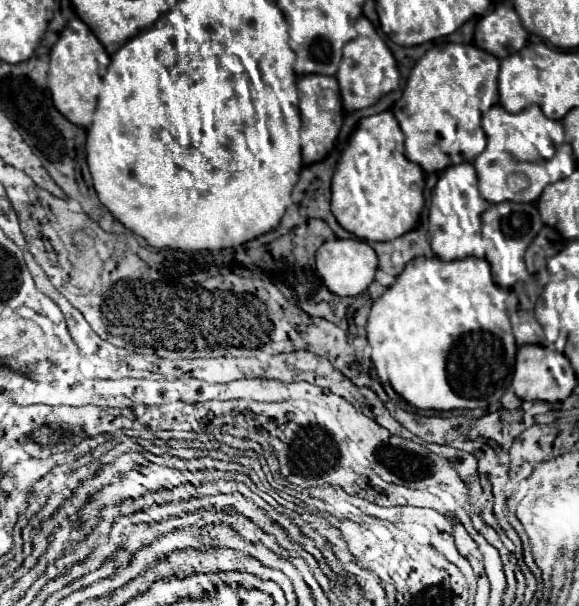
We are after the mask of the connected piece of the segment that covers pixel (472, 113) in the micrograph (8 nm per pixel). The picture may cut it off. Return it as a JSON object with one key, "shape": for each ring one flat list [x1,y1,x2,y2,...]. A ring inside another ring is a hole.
{"shape":[[443,44,425,52,425,56,411,70,403,96,393,106,393,114,405,134,405,154,407,158,411,158,411,162,419,164,425,172,441,172,447,166,459,162,473,162,485,150,481,112,485,114,493,104,499,102,497,94,499,69,498,58,470,44]]}

